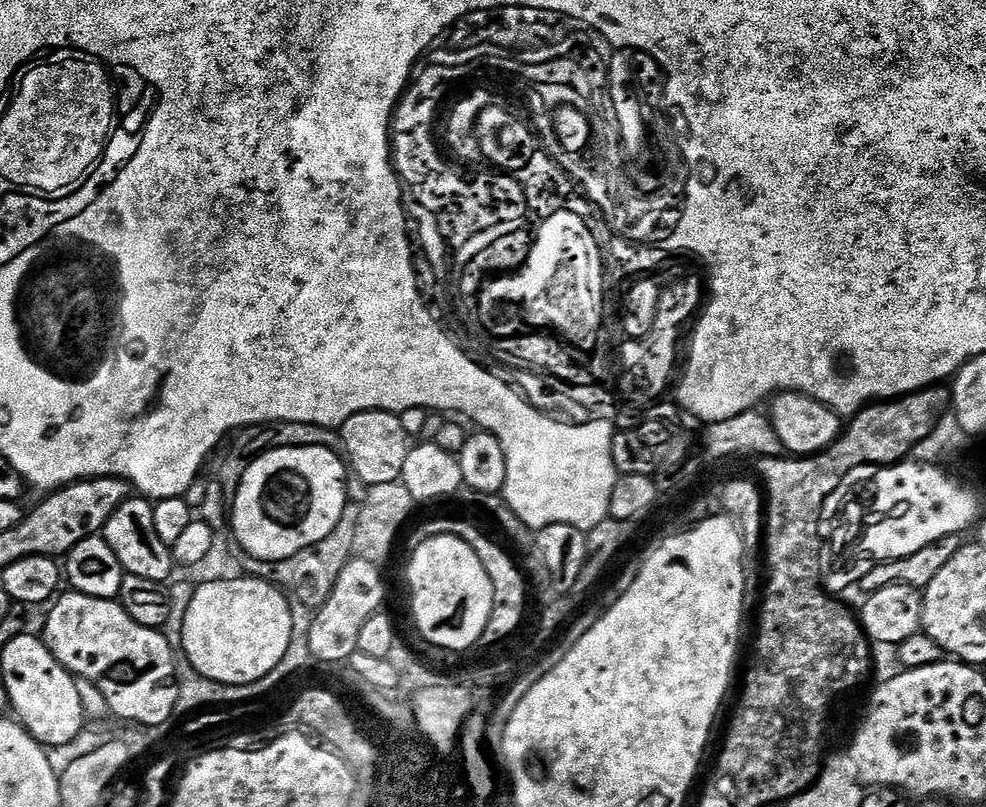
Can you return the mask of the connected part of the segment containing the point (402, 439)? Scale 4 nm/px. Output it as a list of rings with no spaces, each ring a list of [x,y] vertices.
[[[370,410],[362,414],[354,414],[354,418],[346,418],[346,422],[340,425],[338,435],[344,443],[345,453],[343,452],[343,455],[351,471],[352,468],[356,471],[361,485],[382,486],[383,484],[395,484],[400,480],[402,466],[406,466],[410,438],[406,430],[402,430],[402,422],[397,413]]]

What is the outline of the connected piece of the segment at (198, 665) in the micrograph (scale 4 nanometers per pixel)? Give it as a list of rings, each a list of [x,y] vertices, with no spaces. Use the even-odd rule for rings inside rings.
[[[245,574],[239,580],[231,580],[230,582],[206,582],[205,584],[195,585],[196,593],[190,601],[189,609],[186,610],[185,625],[182,626],[181,642],[184,644],[184,650],[192,663],[194,670],[206,679],[213,680],[216,683],[222,684],[248,684],[256,683],[266,674],[270,674],[275,667],[279,666],[284,656],[288,652],[288,647],[291,642],[291,610],[288,605],[288,597],[279,587],[268,583],[267,580],[253,578],[251,575]]]

